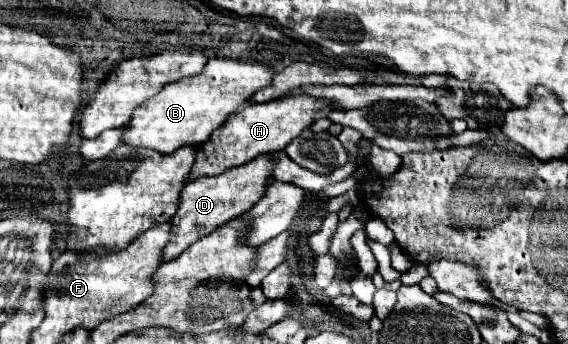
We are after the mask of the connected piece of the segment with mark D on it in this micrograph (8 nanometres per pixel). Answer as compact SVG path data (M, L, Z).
M255 157L249 165L239 165L237 169L229 169L229 173L221 173L221 177L201 177L197 181L189 181L181 191L179 211L173 215L173 237L165 247L165 261L181 255L189 245L193 245L203 235L213 233L227 221L249 211L265 193L267 185L273 177L273 157Z

